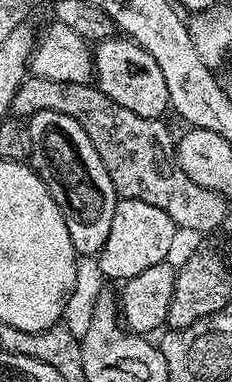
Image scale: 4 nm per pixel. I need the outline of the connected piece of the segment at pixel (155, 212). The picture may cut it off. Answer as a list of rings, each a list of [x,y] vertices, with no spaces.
[[[121,199],[116,204],[116,212],[112,216],[112,228],[108,232],[108,240],[104,240],[104,246],[96,256],[96,262],[106,278],[125,280],[132,276],[140,276],[144,268],[152,268],[152,264],[160,264],[171,257],[169,254],[174,246],[174,233],[176,227],[168,212],[160,212],[160,208],[152,208],[152,204],[144,204],[144,200]]]

